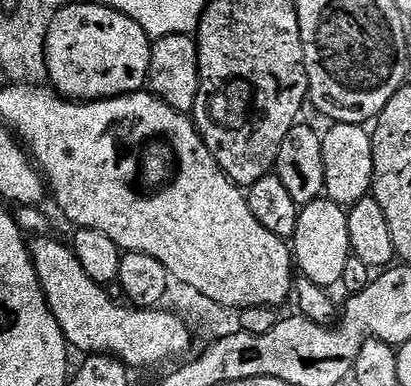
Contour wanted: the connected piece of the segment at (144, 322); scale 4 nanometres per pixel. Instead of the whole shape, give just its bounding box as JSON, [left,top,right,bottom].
[29,235,189,370]

